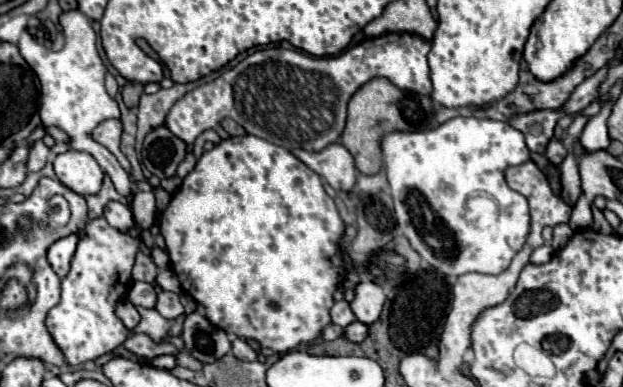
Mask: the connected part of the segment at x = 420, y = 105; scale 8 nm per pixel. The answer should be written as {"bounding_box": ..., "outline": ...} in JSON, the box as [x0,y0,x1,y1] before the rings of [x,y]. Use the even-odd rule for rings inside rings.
{"bounding_box":[341,79,435,175],"outline":[[[371,79],[363,87],[355,91],[355,95],[349,101],[349,113],[347,123],[341,135],[341,145],[355,157],[355,167],[363,175],[375,175],[381,169],[381,149],[379,139],[395,129],[421,129],[431,121],[435,111],[435,103],[427,95],[417,93],[405,93],[397,89],[387,79]]]}

